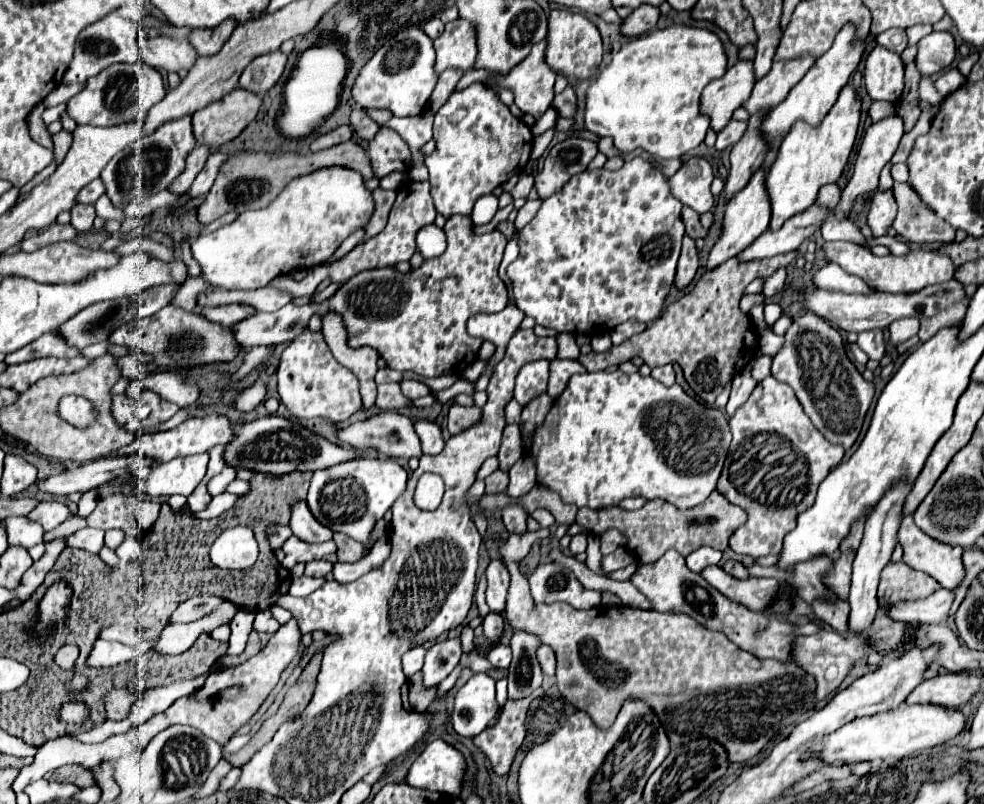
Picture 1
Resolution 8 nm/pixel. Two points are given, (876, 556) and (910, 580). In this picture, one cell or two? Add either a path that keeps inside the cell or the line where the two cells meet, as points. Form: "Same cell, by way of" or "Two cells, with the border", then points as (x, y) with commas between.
Two cells, with the border (880, 606), (876, 596), (880, 574), (885, 565), (891, 560)

